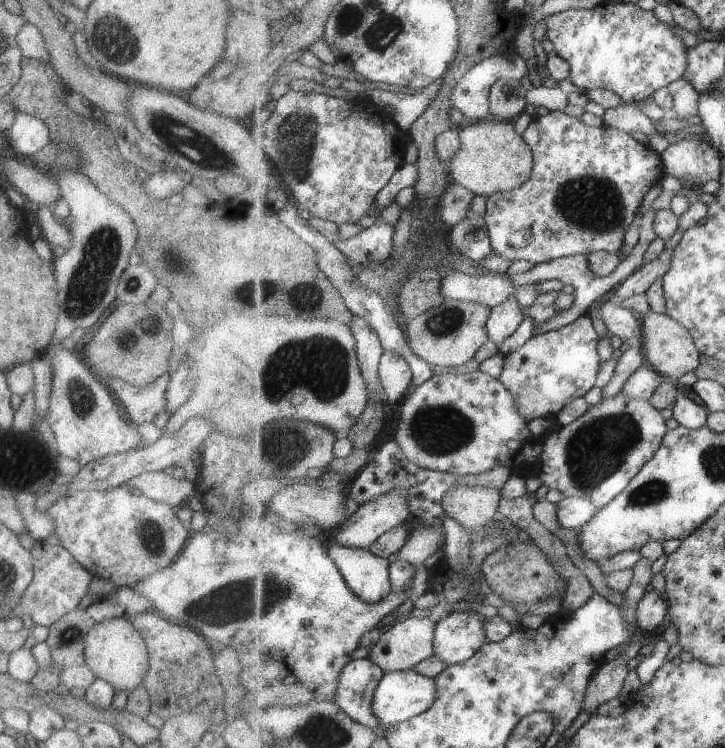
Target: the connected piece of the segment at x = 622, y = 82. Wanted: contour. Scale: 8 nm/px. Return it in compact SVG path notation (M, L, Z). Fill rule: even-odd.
M605 1L591 9L569 9L554 13L543 21L548 23L549 38L555 50L572 65L570 79L582 92L610 89L622 96L626 103L636 105L687 74L690 62L689 48L684 45L682 38L670 24L662 22L656 16L656 12L644 10L638 4Z

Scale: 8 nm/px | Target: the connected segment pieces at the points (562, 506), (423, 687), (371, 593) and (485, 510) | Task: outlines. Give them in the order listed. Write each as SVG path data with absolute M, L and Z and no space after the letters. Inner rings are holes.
M566 497L557 503L558 523L562 528L580 530L589 523L604 507L580 497Z
M414 669L388 673L375 694L375 709L382 723L397 725L424 714L438 698L438 685L434 677Z
M342 543L334 544L328 551L348 584L366 602L380 602L394 592L389 559L374 554L371 548L354 548Z
M461 484L457 487L452 487L445 494L443 504L447 514L463 522L465 527L477 532L480 529L484 529L488 523L492 523L496 518L500 517L498 510L500 510L500 500L502 498L503 494L498 489L482 485Z

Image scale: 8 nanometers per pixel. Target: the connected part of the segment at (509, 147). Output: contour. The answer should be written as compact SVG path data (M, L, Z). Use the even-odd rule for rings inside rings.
M491 117L471 122L461 129L462 146L450 162L452 179L477 195L490 195L511 191L526 184L535 169L535 152L524 134L516 132L515 121Z

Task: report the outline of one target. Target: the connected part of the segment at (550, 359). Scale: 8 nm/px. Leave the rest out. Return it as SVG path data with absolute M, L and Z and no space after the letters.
M588 313L564 328L532 336L514 352L504 356L504 369L499 378L510 387L517 397L521 413L528 422L532 422L536 418L554 420L568 404L577 398L586 396L596 386L603 363L599 349L601 337L595 320Z

